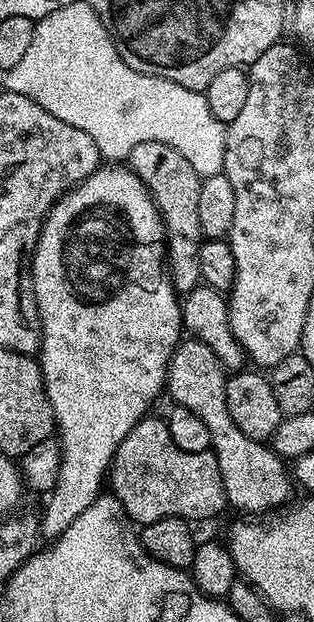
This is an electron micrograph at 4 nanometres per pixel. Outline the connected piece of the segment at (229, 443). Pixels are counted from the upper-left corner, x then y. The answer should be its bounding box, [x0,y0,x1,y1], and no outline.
[166,337,293,517]

